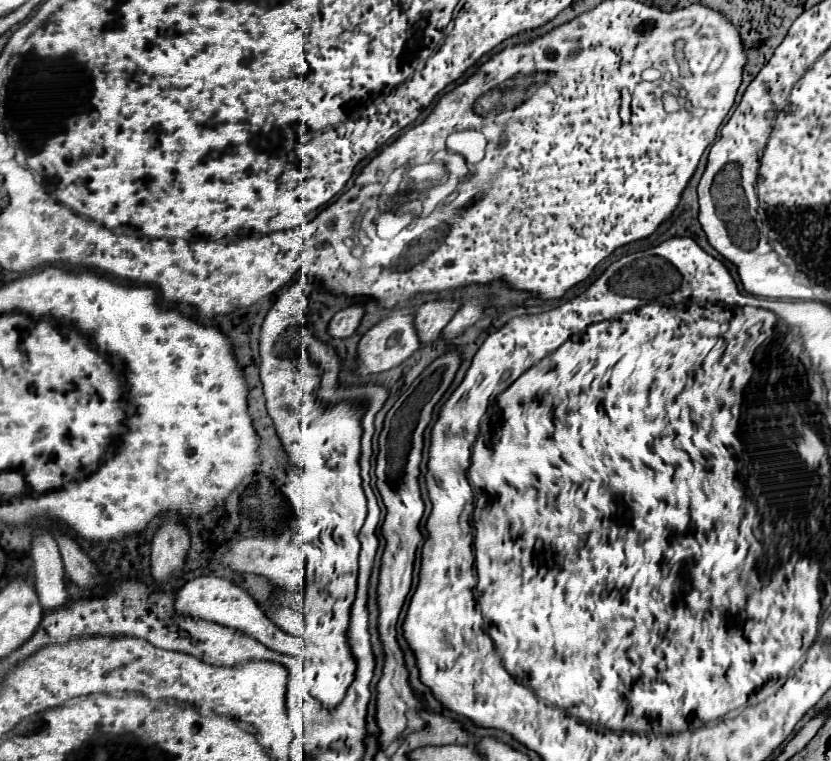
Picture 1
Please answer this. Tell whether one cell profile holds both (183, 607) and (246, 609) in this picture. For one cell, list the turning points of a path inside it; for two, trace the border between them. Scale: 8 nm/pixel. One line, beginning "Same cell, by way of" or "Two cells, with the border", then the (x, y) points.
Same cell, by way of (244, 614)

